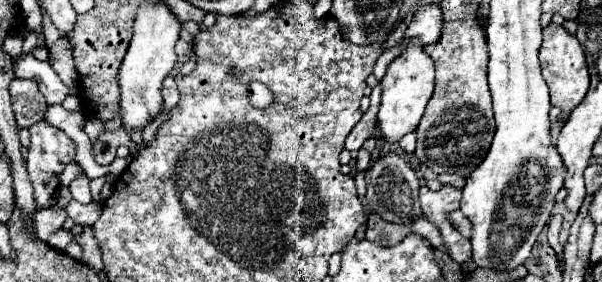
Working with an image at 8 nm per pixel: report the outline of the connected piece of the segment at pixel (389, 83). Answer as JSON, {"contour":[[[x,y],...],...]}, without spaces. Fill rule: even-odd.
{"contour":[[[419,43],[409,45],[407,51],[389,65],[389,69],[381,81],[383,95],[381,95],[381,107],[377,113],[379,135],[385,143],[397,143],[403,135],[417,129],[417,125],[425,113],[425,105],[429,103],[429,99],[433,95],[433,85],[435,85],[433,61],[429,61],[429,57],[423,51],[423,45],[419,45]]]}

